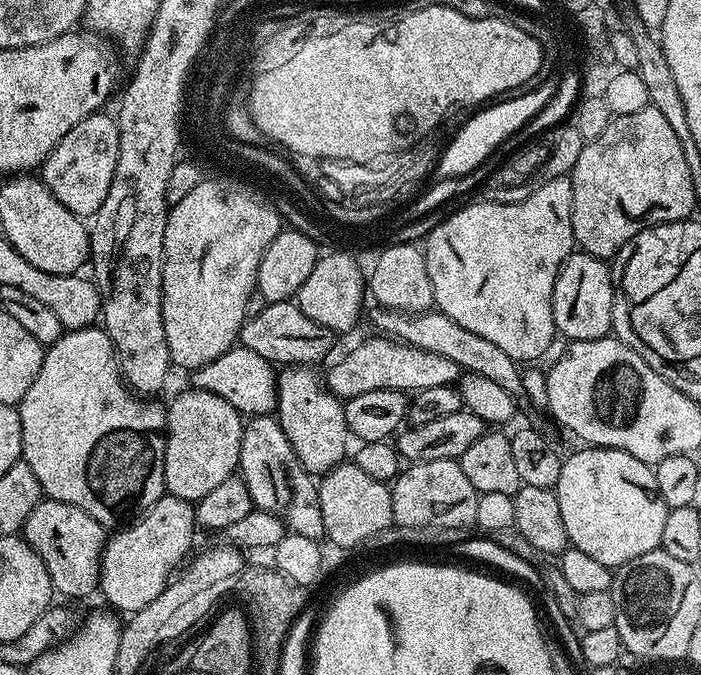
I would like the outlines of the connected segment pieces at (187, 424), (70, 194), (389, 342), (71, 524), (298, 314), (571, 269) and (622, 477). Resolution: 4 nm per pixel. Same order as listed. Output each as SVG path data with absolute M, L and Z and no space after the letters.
M189 386L166 408L164 491L189 502L206 498L214 486L226 482L240 467L245 421L238 410L218 394Z
M93 114L74 126L44 159L42 183L66 210L81 218L91 218L106 202L106 190L114 178L118 160L118 126L111 115Z
M377 337L354 345L341 360L329 366L326 387L337 400L347 402L358 398L358 394L370 394L370 390L415 394L422 390L447 388L455 385L462 375L458 362L450 362L450 358L442 358L442 354L411 348L394 338Z
M41 499L40 504L30 510L30 518L26 518L22 536L36 551L38 558L42 558L46 574L50 574L50 582L59 595L61 592L72 600L84 600L87 596L97 595L100 586L100 556L104 553L106 528L90 518L86 510L70 506L66 502Z
M292 300L265 303L258 315L245 319L238 337L243 347L254 350L254 354L262 354L262 358L269 360L273 366L316 366L331 350L331 339L333 337L328 329L310 321Z
M573 251L571 256L560 268L558 278L554 282L552 295L552 313L556 323L557 333L565 336L565 341L573 340L600 340L612 332L612 303L616 297L616 289L612 287L612 270L605 261L588 252Z
M584 446L581 449L581 452L574 453L569 460L567 457L561 463L558 482L554 489L569 545L582 550L582 554L590 554L590 558L613 570L660 547L662 526L666 523L668 508L660 497L655 471L638 458L617 448Z

